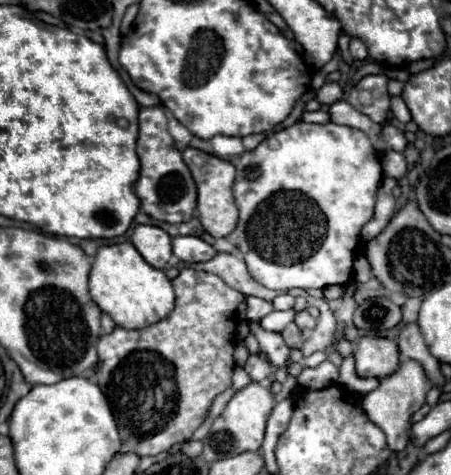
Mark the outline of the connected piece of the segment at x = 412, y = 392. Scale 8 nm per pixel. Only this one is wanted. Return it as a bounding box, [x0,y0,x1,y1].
[362,361,432,451]

